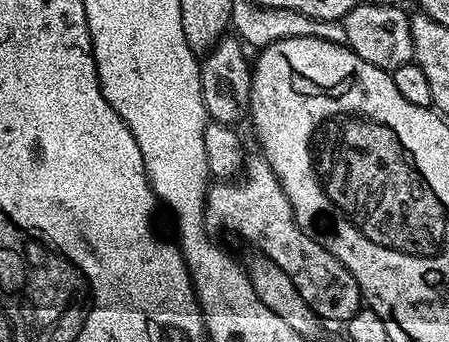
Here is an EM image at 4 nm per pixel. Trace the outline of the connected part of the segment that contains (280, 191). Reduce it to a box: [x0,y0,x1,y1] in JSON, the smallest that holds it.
[205,153,363,320]

